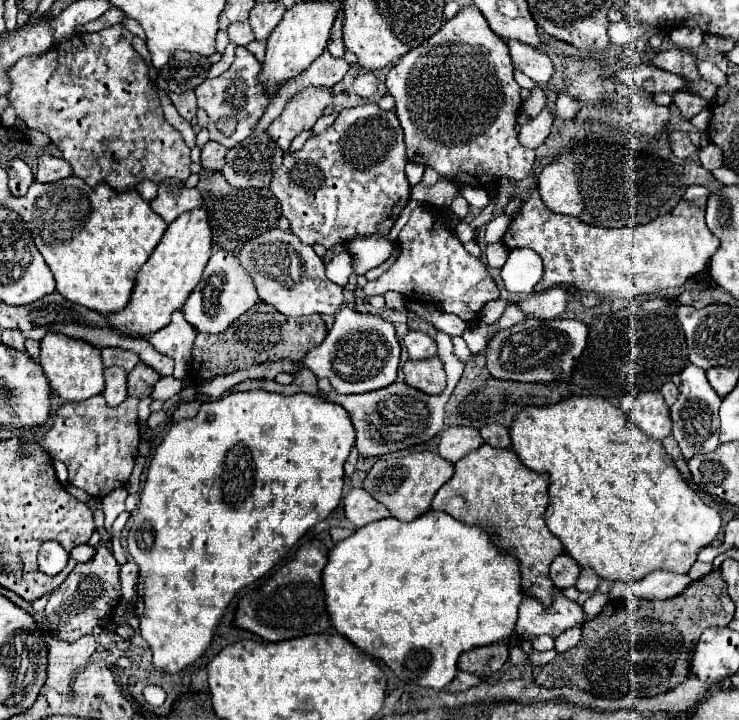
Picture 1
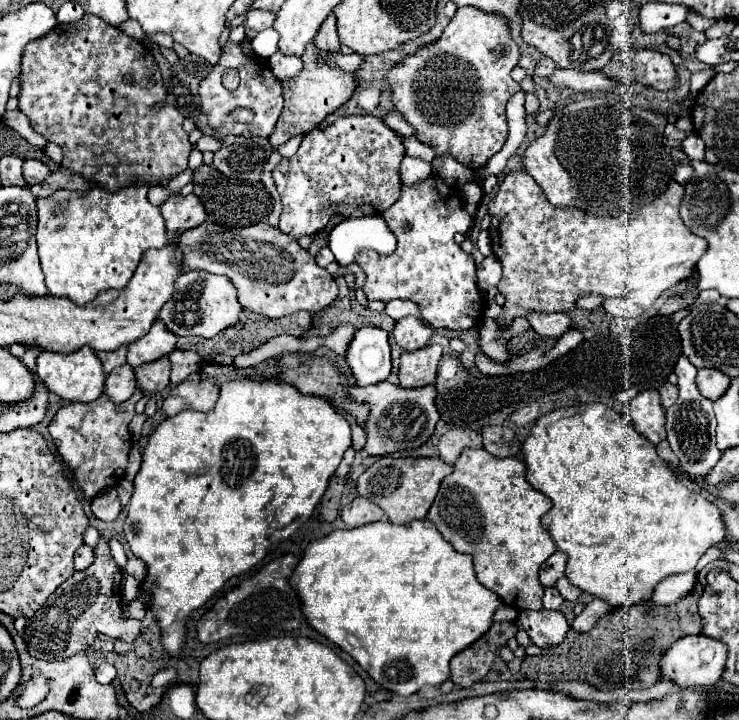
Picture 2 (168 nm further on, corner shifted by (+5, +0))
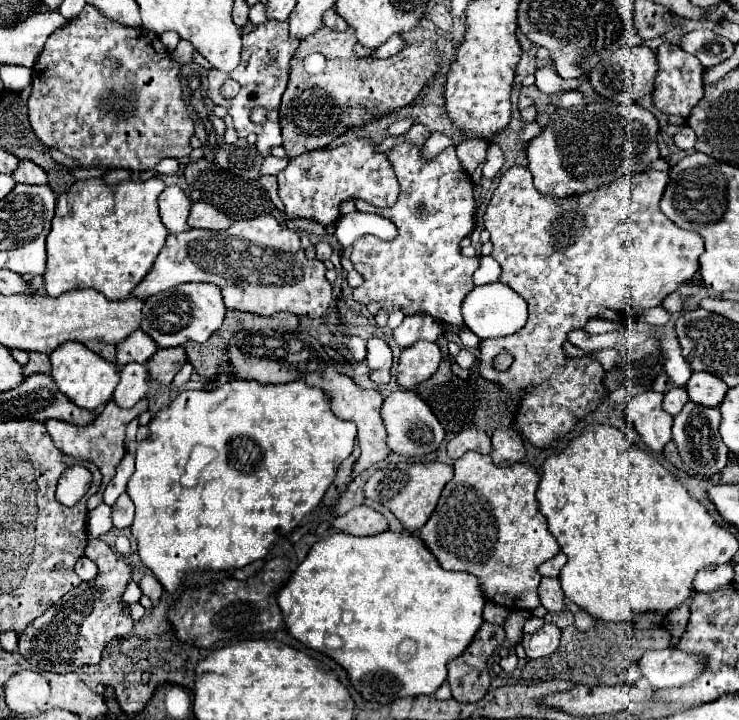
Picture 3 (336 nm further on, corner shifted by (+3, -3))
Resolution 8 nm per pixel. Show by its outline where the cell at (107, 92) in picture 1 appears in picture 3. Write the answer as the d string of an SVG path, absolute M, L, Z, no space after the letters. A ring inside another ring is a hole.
M86 4L86 8L74 18L70 20L64 28L56 30L38 62L32 68L32 96L28 100L28 116L30 116L30 124L32 130L36 132L36 136L48 146L48 148L56 148L72 158L76 158L80 162L82 168L92 168L92 166L104 166L104 168L126 168L126 170L148 170L154 168L162 158L182 158L188 156L192 152L190 146L190 138L194 136L194 122L190 118L190 112L186 108L186 102L182 98L182 84L180 84L180 68L182 64L178 64L172 54L164 48L164 44L160 42L160 38L154 32L146 32L146 28L126 28L122 24L114 24L114 20L110 20L108 16L102 16L102 12L98 12L94 6Z

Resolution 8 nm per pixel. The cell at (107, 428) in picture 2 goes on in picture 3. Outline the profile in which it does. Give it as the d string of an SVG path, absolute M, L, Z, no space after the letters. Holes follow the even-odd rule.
M110 400L104 410L96 416L96 420L90 424L90 426L74 426L74 424L68 424L68 422L62 422L62 420L46 420L46 428L48 428L48 434L52 438L52 442L64 452L64 454L72 454L72 456L78 456L78 458L84 458L84 460L90 460L94 462L100 472L102 472L102 486L100 490L88 498L88 510L94 510L96 506L102 504L102 494L104 494L104 488L108 486L108 482L114 478L116 474L116 466L118 462L122 460L124 456L124 430L126 430L126 424L134 418L138 418L142 412L148 410L148 400L140 400L136 406L124 410L120 406L114 404L114 400Z

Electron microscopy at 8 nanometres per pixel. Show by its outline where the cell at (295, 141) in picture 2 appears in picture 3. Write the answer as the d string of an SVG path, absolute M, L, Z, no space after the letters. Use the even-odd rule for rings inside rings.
M268 156L262 164L262 174L278 174L280 170L284 170L288 164L288 160L284 158L276 158L276 156Z

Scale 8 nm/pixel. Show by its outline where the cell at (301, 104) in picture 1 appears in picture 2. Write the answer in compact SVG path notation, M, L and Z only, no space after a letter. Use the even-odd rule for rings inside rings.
M310 43L306 53L302 55L304 61L304 69L298 77L282 81L282 89L284 89L284 111L276 123L274 133L268 137L270 145L276 149L280 145L284 145L292 135L298 133L308 133L314 127L318 127L326 115L334 113L342 103L346 103L352 97L352 89L354 89L354 75L342 73L338 67L334 67L332 63L324 63L318 65L316 59L316 45Z

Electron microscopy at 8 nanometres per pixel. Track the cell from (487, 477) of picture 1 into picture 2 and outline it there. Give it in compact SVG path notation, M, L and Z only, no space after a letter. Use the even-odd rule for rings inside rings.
M464 449L458 461L454 463L454 471L442 481L440 491L426 517L436 523L442 537L450 541L458 553L470 553L474 557L476 577L484 587L500 595L500 599L506 605L518 611L520 609L540 611L544 595L544 587L540 585L538 579L540 565L556 551L554 541L540 525L540 517L548 513L550 507L552 501L526 481L526 465L522 459L518 457L498 459L484 449Z

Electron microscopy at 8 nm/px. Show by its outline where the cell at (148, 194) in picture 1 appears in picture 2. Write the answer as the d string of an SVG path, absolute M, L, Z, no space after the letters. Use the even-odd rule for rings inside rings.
M150 187L148 191L148 201L154 205L162 205L170 197L170 191L166 187Z

